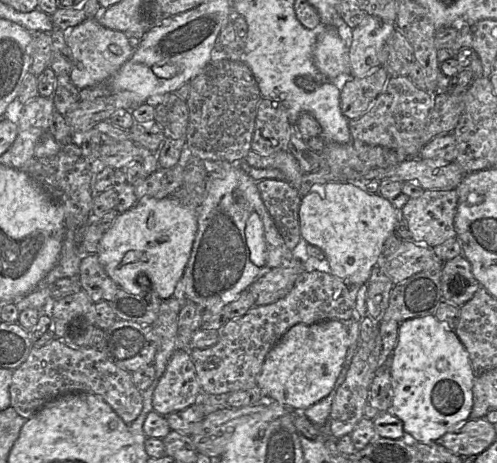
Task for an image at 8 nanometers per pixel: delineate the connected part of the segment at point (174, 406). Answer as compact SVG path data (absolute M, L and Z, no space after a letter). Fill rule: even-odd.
M175 349L152 395L153 410L162 416L196 402L200 392L191 350Z

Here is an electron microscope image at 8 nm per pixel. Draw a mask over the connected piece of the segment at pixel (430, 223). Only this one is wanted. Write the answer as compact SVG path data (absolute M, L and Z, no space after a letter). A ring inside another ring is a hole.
M456 189L425 190L422 195L409 198L401 209L403 217L412 235L412 241L433 248L451 238L457 237L454 218L458 205Z

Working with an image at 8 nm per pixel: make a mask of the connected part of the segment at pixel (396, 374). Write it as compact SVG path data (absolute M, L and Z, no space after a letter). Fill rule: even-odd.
M434 314L408 319L399 327L398 341L390 359L393 401L388 412L403 424L404 437L414 443L436 443L446 433L471 419L473 406L473 371L469 354L454 330L439 321Z

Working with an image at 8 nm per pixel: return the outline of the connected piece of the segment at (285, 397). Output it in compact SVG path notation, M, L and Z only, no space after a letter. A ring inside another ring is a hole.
M341 320L295 324L267 353L257 385L266 397L295 410L305 410L332 391L345 362L348 346L348 325Z

